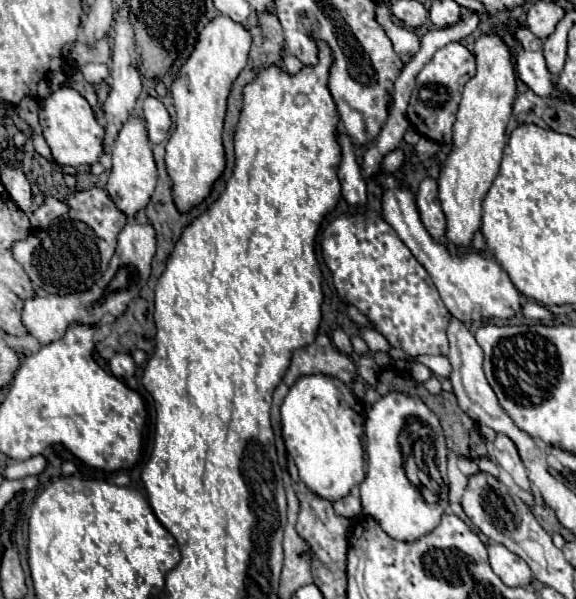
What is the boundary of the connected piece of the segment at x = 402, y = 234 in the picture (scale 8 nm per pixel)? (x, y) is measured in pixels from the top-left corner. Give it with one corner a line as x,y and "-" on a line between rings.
393,150
383,158
383,174
381,174
381,184
385,188
383,220
397,232
397,236
411,250
411,254
417,258
417,262
429,272
449,314
461,322
475,322
475,320
483,320
483,318
507,320
507,318
513,318
515,314
519,314
521,306
523,306
523,298
521,298
519,290
513,286
513,282
509,280
509,276
505,274
505,270
495,260
489,260
479,252
451,256
451,252
443,244
435,242
427,234
427,230
421,224
413,194
409,190
399,188
397,180
391,176
395,170
399,170
401,164
403,164
401,150

